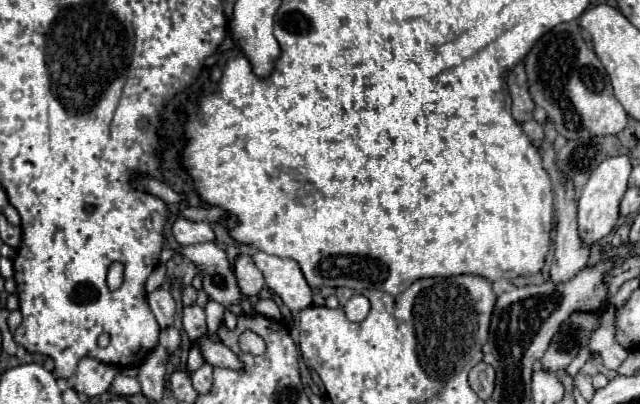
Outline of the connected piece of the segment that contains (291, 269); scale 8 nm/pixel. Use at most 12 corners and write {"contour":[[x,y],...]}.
{"contour":[[256,252],[266,286],[298,312],[312,290],[294,260]]}

